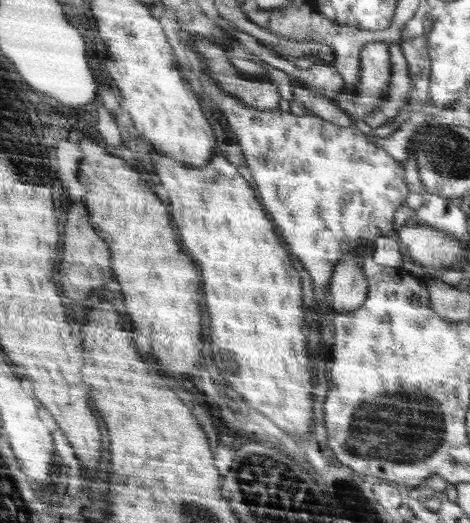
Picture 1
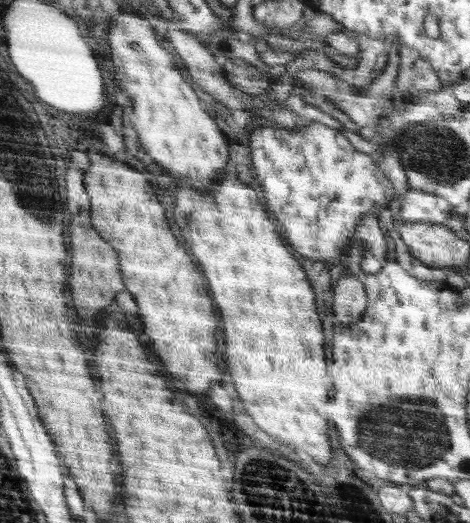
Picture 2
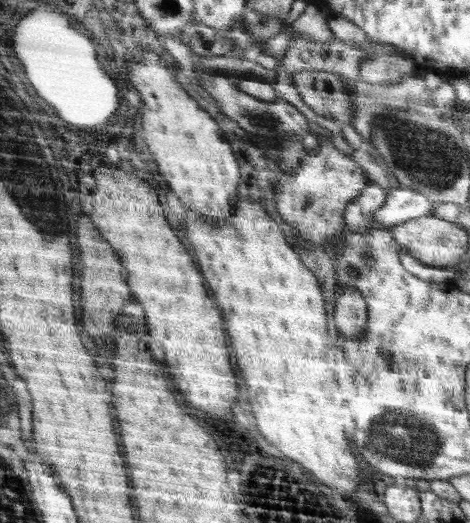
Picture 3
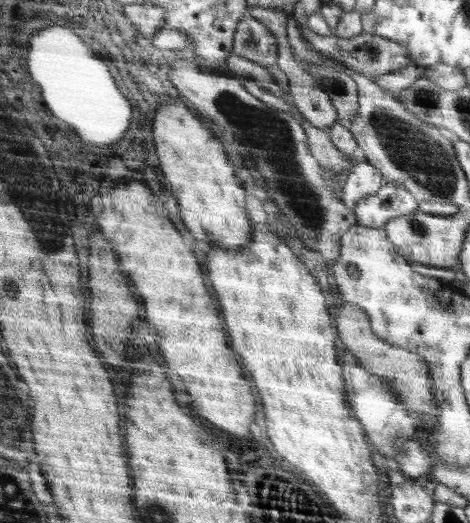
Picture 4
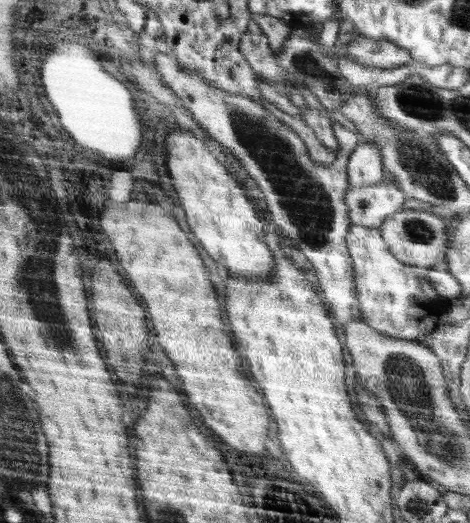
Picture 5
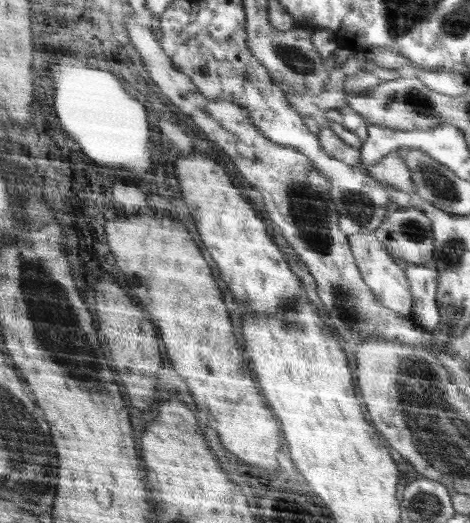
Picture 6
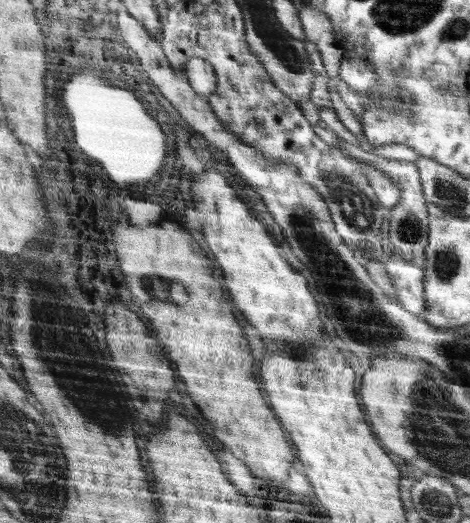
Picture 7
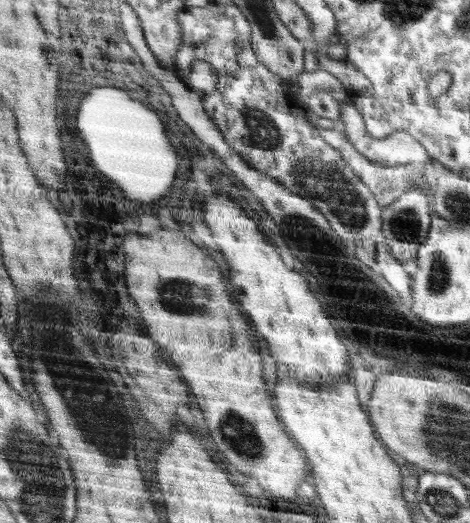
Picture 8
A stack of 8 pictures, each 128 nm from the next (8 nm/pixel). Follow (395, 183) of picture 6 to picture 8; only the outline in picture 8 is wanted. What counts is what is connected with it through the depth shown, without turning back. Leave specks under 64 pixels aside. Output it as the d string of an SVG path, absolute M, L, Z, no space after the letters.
M420 188L409 189L391 204L384 207L382 221L384 227L379 237L389 247L389 253L399 260L404 270L413 276L418 271L416 262L418 246L426 240L431 228L432 206L429 197Z

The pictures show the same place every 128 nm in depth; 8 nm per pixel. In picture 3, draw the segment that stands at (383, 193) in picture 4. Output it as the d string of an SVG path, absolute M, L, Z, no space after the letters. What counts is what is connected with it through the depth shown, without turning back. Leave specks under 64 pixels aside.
M397 184L386 193L384 204L373 213L373 220L377 227L390 228L422 216L430 216L433 206L434 201L424 193Z

